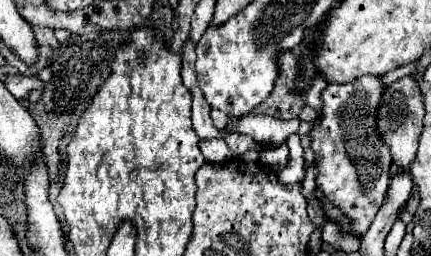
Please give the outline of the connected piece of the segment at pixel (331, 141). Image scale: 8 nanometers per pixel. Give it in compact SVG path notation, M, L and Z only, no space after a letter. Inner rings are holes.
M364 75L350 85L328 85L322 91L322 121L310 131L318 163L316 185L344 211L352 221L350 231L358 235L370 227L390 187L390 151L376 133L376 109L382 91L380 77L372 75Z

